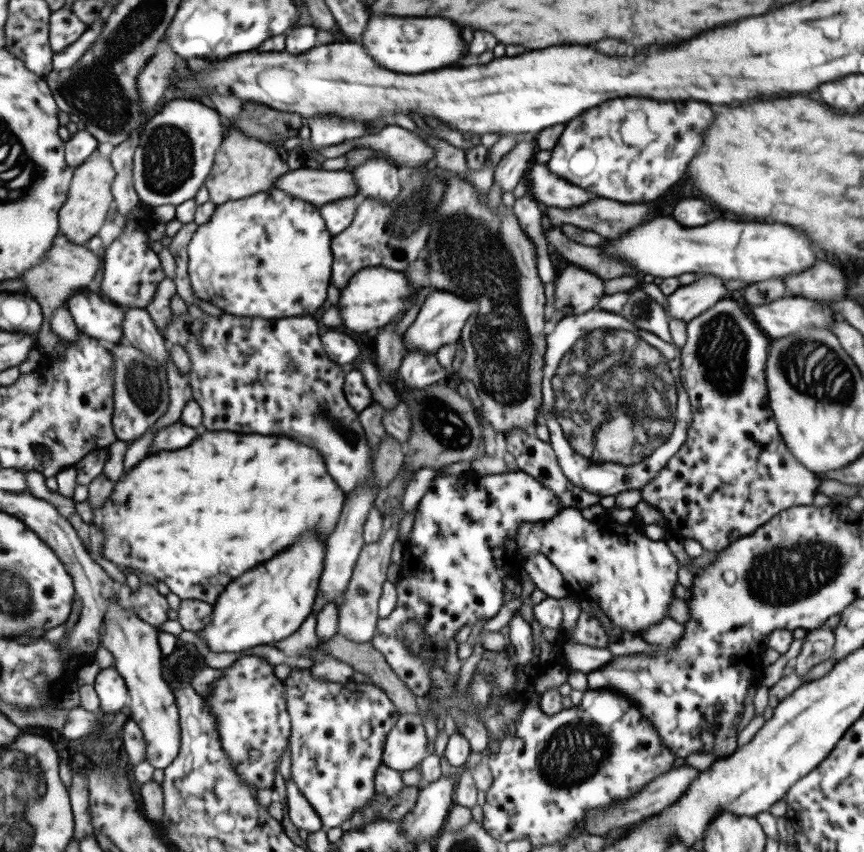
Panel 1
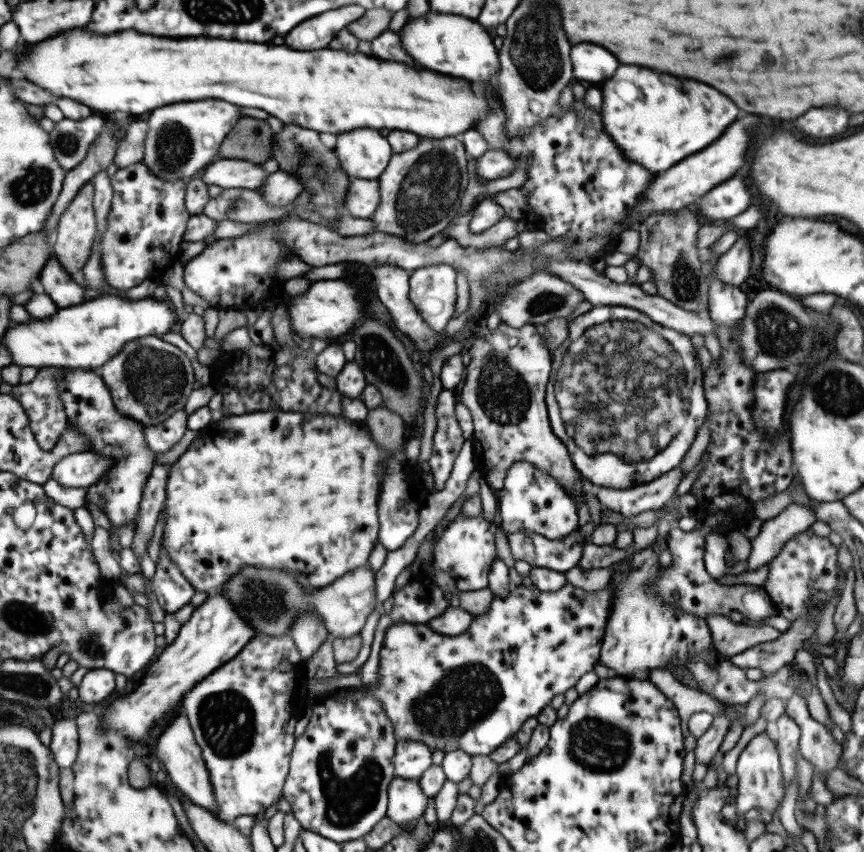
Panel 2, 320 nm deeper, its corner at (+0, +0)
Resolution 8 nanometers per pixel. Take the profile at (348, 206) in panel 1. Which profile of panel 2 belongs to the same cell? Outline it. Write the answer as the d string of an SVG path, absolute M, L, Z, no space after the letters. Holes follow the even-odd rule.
M351 179L344 196L345 212L350 217L369 219L380 199L377 179Z

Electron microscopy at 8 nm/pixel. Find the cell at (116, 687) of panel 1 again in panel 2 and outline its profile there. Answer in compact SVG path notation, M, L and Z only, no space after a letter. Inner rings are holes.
M107 668L90 669L78 687L80 700L93 705L105 700L116 690L116 672Z

